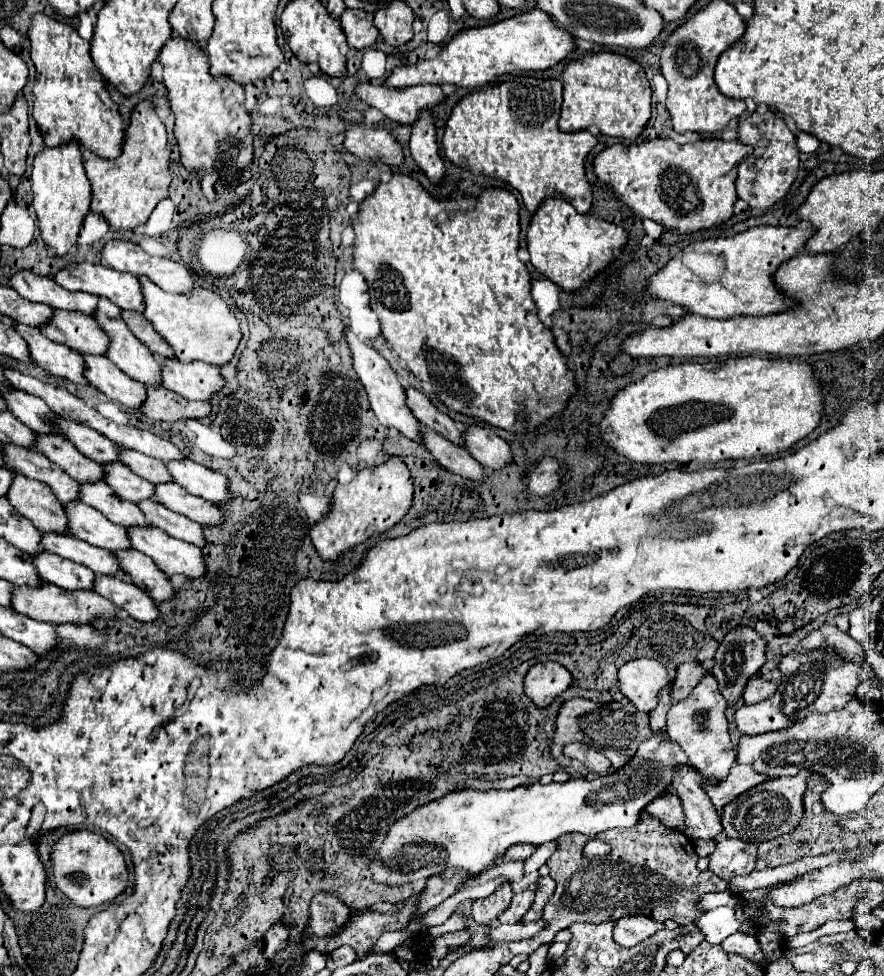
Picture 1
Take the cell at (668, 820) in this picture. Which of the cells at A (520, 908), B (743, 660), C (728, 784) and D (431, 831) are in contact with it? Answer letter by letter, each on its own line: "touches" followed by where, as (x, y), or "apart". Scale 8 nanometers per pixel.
A: apart
B: apart
C: apart
D: touches (656, 797)

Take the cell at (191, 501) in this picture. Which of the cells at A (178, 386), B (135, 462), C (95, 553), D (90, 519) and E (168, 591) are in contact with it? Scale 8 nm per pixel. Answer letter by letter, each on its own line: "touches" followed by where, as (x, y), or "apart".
A: apart
B: touches (162, 482)
C: apart
D: apart
E: apart

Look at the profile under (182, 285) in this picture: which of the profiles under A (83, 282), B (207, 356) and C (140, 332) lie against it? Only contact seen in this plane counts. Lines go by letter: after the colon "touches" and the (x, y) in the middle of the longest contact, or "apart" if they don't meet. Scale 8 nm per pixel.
A: touches (117, 269)
B: touches (164, 289)
C: apart

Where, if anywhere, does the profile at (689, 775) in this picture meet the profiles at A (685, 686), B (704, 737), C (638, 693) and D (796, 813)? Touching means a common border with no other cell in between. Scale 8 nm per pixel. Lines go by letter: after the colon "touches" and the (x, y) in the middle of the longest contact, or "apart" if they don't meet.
A: apart
B: touches (697, 771)
C: apart
D: touches (720, 820)

